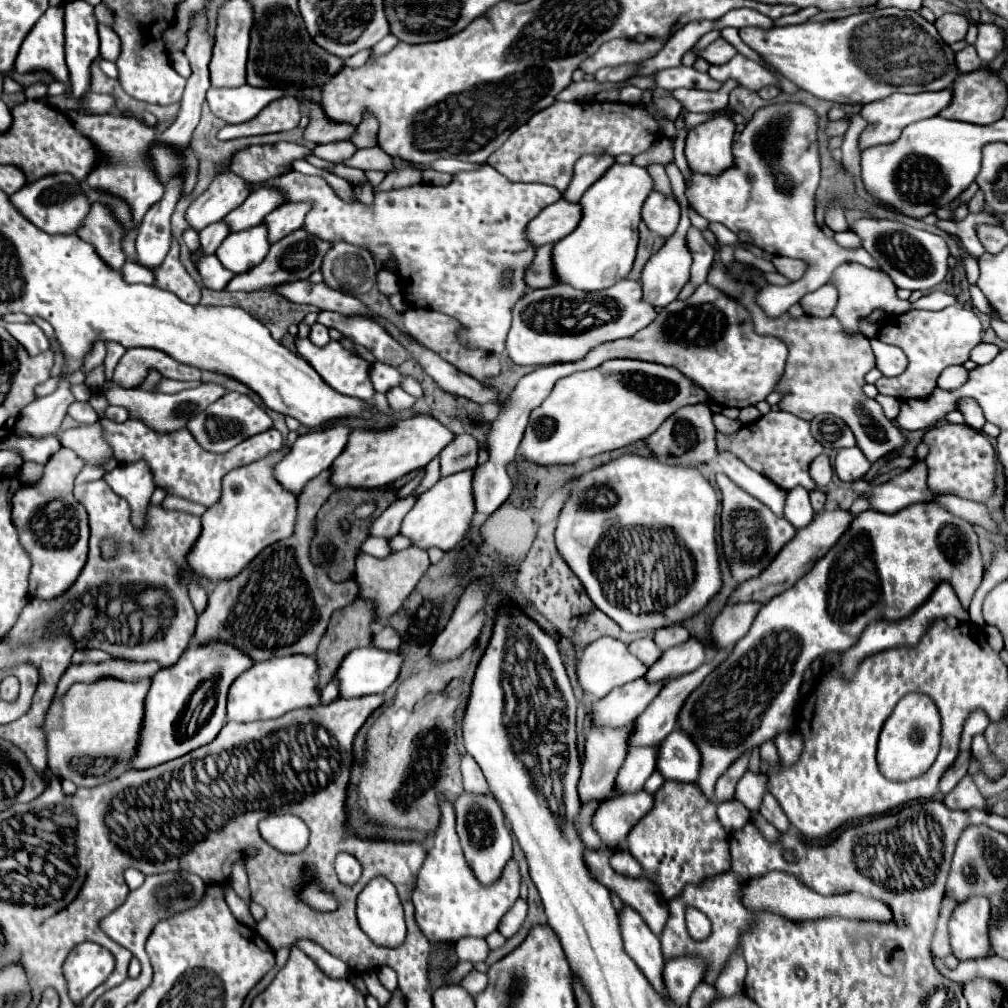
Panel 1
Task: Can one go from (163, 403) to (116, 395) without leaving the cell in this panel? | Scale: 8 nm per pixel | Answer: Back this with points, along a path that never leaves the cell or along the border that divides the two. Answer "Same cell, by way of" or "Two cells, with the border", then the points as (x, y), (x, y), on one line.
Same cell, by way of (139, 405)

